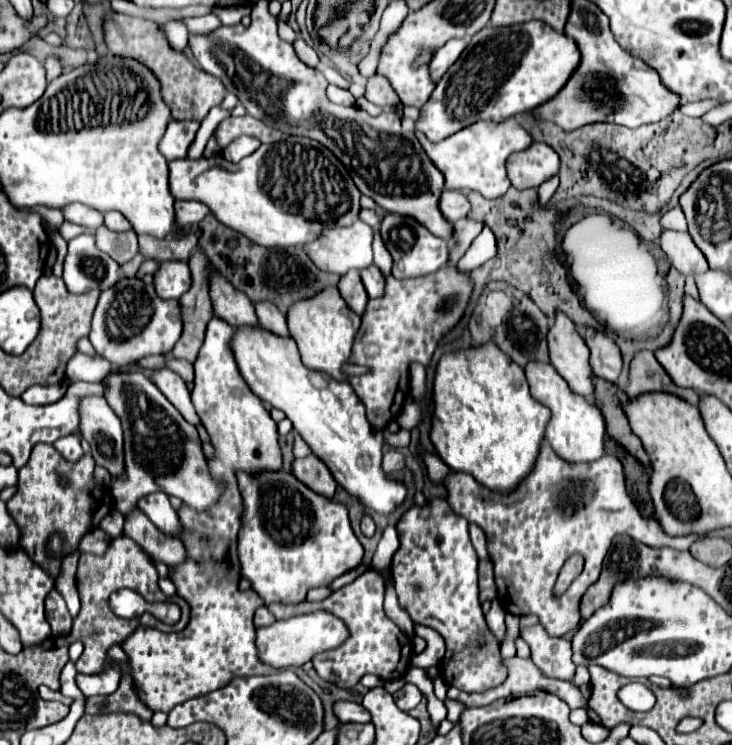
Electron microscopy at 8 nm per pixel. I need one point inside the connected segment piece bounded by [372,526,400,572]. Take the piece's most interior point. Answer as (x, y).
(389, 544)

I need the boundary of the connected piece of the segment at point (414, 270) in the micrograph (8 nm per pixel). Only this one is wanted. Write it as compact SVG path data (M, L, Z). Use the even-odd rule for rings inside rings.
M388 214L380 224L380 234L382 234L382 240L384 240L388 252L394 258L392 276L398 276L398 278L428 276L432 272L436 272L438 268L446 266L446 262L448 262L448 242L434 236L432 232L428 232L424 226L420 226L412 218L406 218L400 214Z

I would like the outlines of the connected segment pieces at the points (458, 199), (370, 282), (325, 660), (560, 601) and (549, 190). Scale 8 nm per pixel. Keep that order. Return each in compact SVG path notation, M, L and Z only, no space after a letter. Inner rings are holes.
M444 190L442 196L440 196L440 200L438 200L438 208L442 208L442 214L446 216L446 220L450 224L454 224L454 222L458 222L458 220L462 220L462 218L468 216L470 202L458 190Z
M374 264L370 268L364 268L360 274L362 274L362 282L370 298L378 298L384 294L384 276Z
M366 570L352 584L336 590L322 602L304 600L300 604L270 604L268 610L274 614L276 620L316 610L326 610L332 612L334 616L340 616L340 620L346 624L350 632L348 640L330 652L320 652L318 656L314 656L312 664L322 680L348 690L354 688L364 674L374 674L382 680L396 680L402 678L410 668L410 656L412 656L410 638L384 614L382 604L384 604L384 578L376 570Z
M546 440L540 444L534 472L518 484L518 492L510 496L498 496L486 486L478 484L470 474L450 472L444 482L448 490L448 502L456 514L468 522L478 524L486 534L486 546L492 564L496 566L496 588L502 608L510 614L536 614L540 624L550 636L564 636L576 630L580 624L578 604L602 570L602 560L610 548L610 542L618 534L628 534L646 546L668 546L676 550L688 550L700 536L666 536L658 526L656 516L644 518L636 512L622 474L622 464L616 456L604 454L596 462L570 464L562 460ZM572 554L582 554L586 564L584 572L570 584L564 596L554 598L552 588L562 564Z
M552 176L552 178L548 178L546 182L542 182L542 184L538 186L540 204L548 204L550 198L552 198L552 194L556 192L556 188L558 188L558 176Z

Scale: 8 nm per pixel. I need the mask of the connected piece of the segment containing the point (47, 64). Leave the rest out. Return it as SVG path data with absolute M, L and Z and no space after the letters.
M48 56L44 62L42 62L44 70L46 70L46 80L52 82L54 78L58 78L62 74L62 62L56 58L56 56Z

